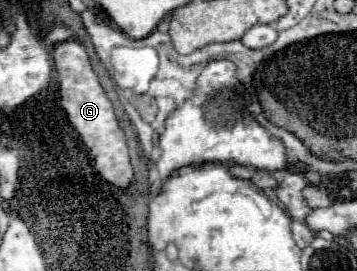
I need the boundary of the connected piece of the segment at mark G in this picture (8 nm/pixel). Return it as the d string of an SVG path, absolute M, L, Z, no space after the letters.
M63 41L55 47L55 65L59 71L59 85L61 85L61 105L67 113L69 123L79 133L81 141L87 145L93 165L99 171L99 175L117 185L117 187L129 187L133 179L133 167L129 161L129 149L125 135L115 119L111 101L107 99L91 63L87 57L87 51L77 41Z

